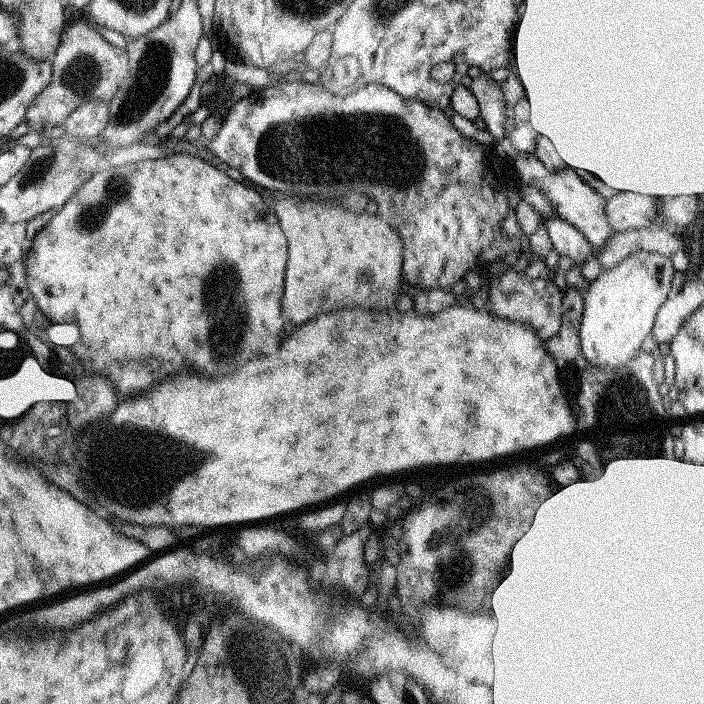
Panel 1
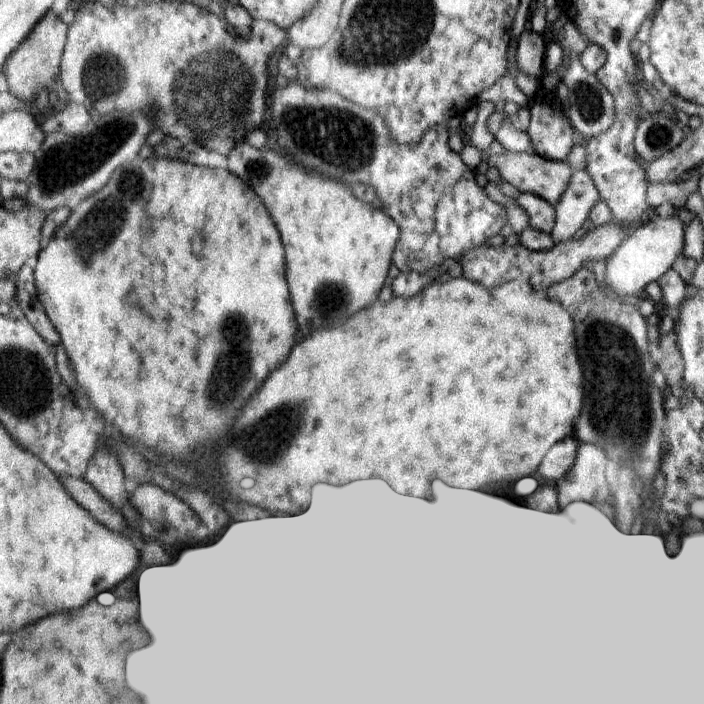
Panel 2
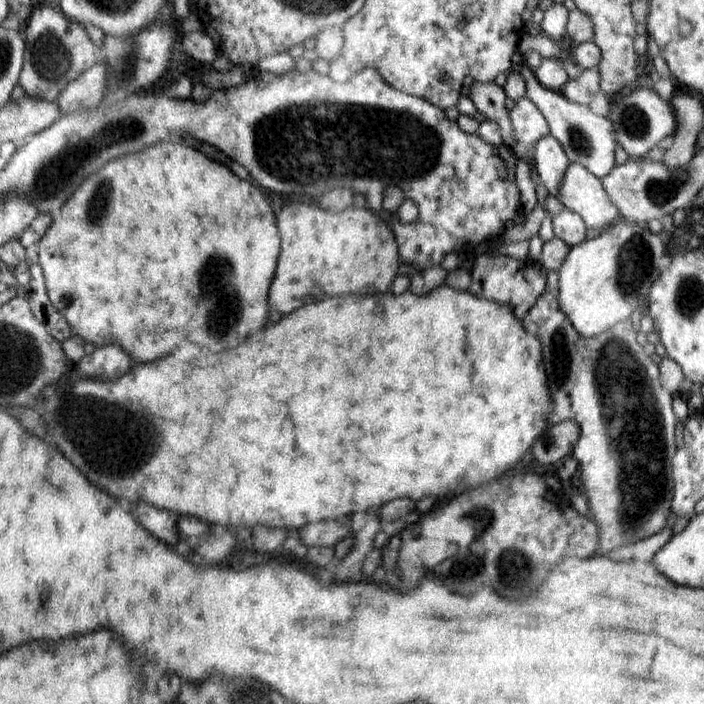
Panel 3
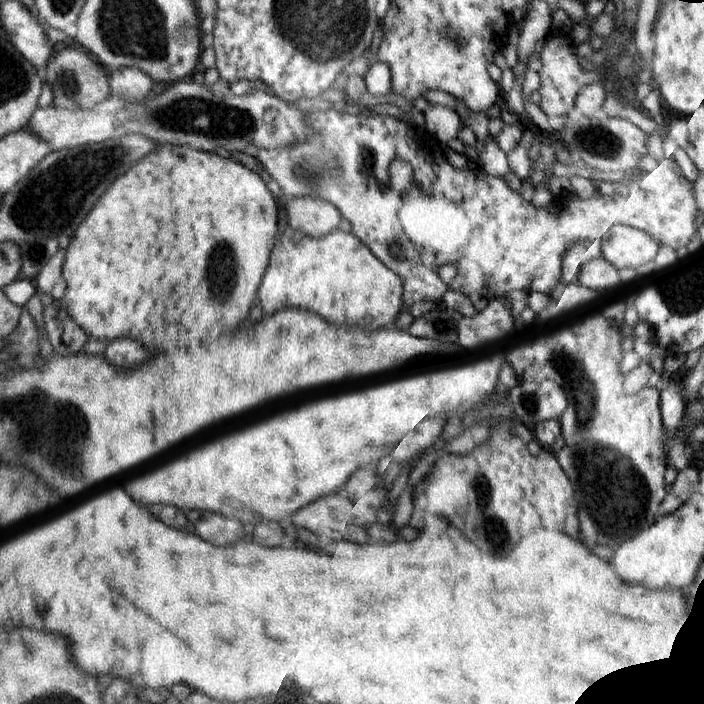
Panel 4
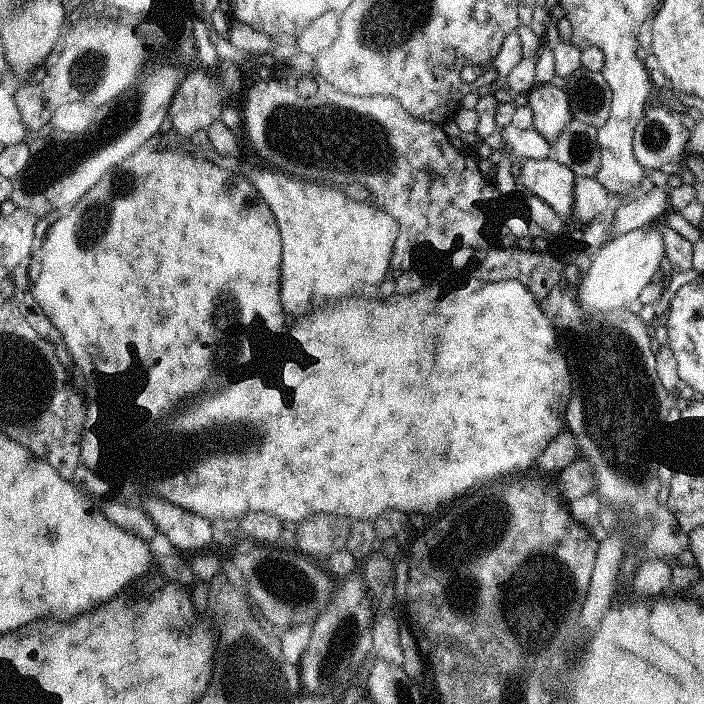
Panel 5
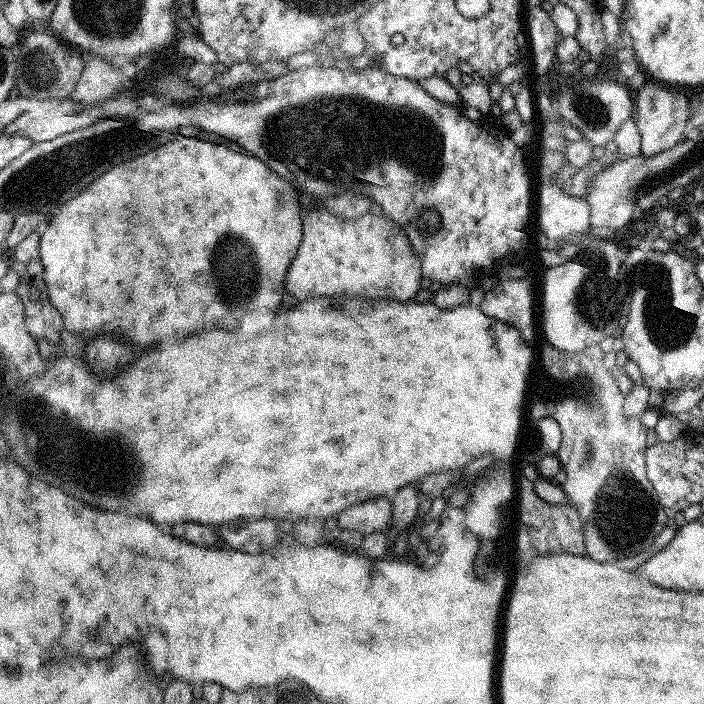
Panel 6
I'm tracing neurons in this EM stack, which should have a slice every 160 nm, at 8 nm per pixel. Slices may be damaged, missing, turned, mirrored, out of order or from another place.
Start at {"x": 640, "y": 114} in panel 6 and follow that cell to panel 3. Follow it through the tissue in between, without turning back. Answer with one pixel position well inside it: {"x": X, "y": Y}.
{"x": 690, "y": 115}

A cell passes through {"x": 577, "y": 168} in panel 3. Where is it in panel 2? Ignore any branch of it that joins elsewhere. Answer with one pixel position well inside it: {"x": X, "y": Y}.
{"x": 530, "y": 173}

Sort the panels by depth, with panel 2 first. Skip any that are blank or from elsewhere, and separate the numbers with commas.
2, 5, 1, 3, 6, 4

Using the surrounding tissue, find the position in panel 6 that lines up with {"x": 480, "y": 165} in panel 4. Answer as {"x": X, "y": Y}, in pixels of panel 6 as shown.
{"x": 492, "y": 117}

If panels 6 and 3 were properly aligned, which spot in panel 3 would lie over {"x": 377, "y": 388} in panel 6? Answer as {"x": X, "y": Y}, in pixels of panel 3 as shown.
{"x": 347, "y": 398}

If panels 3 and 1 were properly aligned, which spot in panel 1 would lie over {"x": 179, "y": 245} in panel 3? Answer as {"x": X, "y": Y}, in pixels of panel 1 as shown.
{"x": 179, "y": 241}

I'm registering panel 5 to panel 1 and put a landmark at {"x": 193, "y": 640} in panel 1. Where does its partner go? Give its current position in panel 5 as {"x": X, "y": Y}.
{"x": 189, "y": 657}

